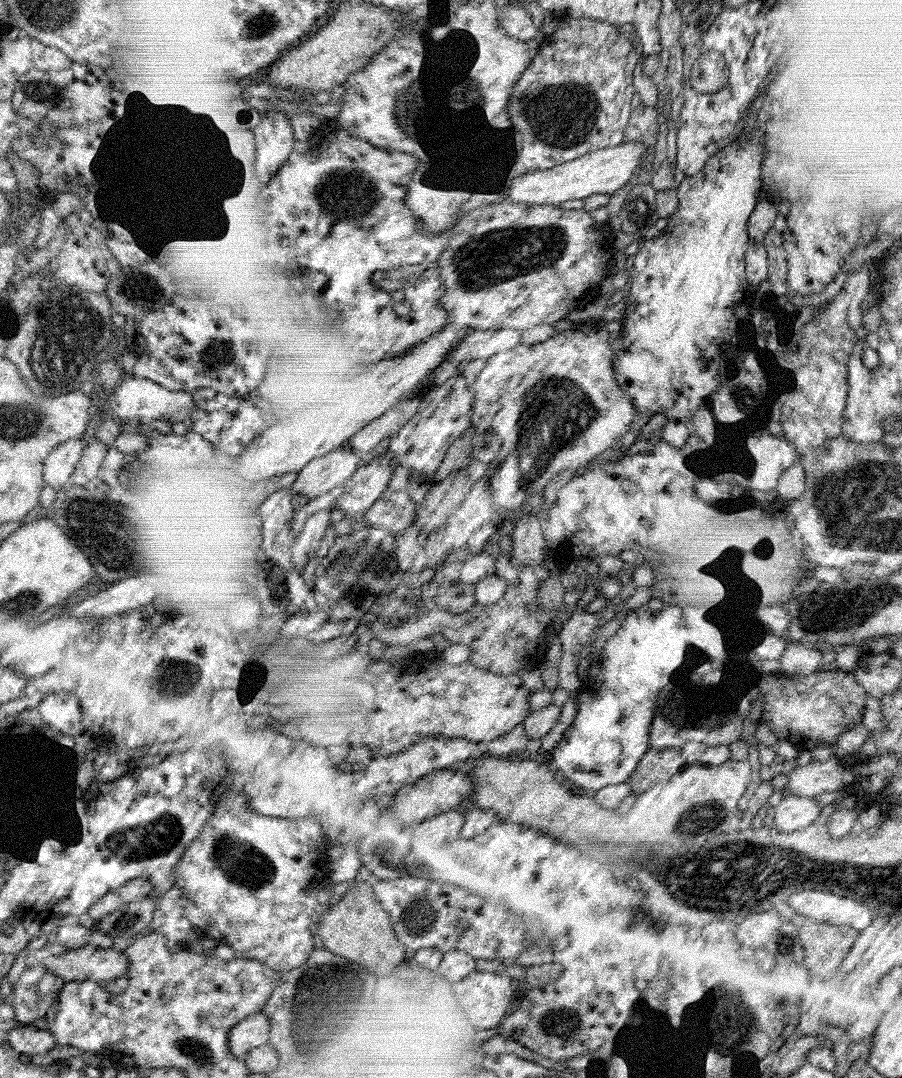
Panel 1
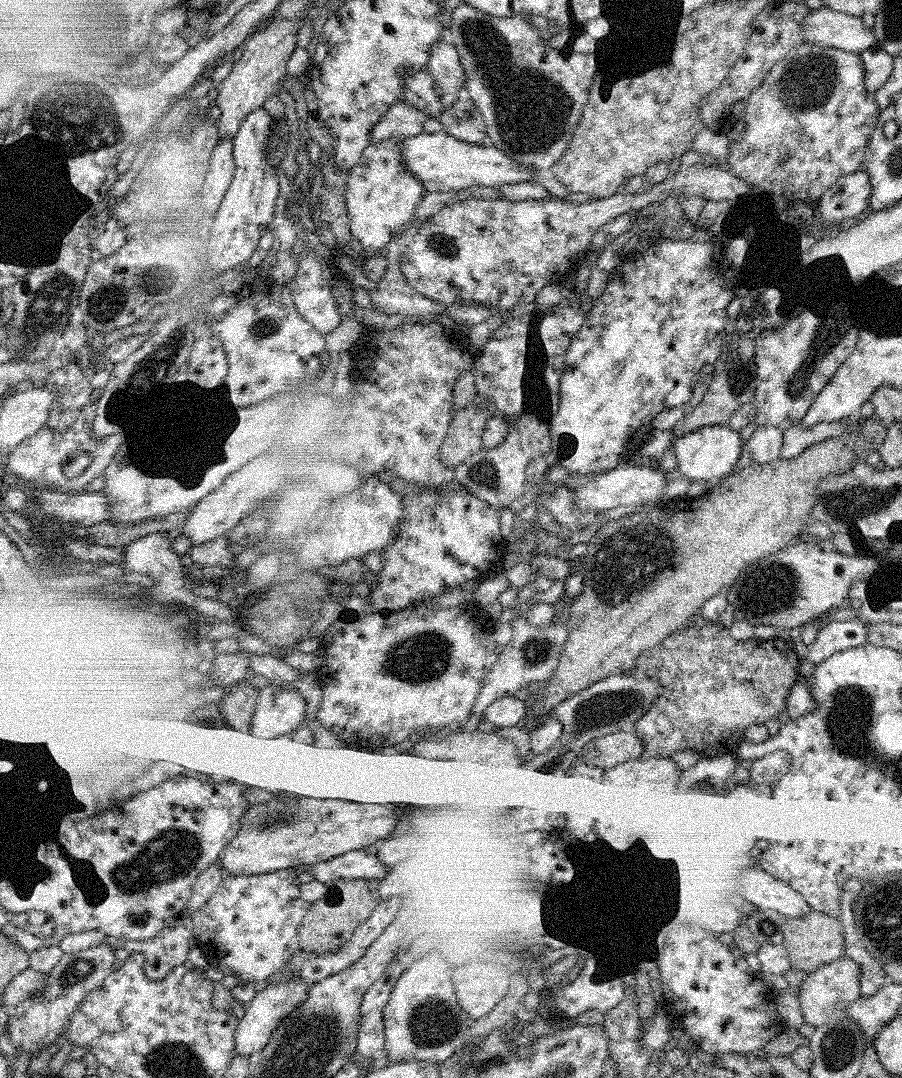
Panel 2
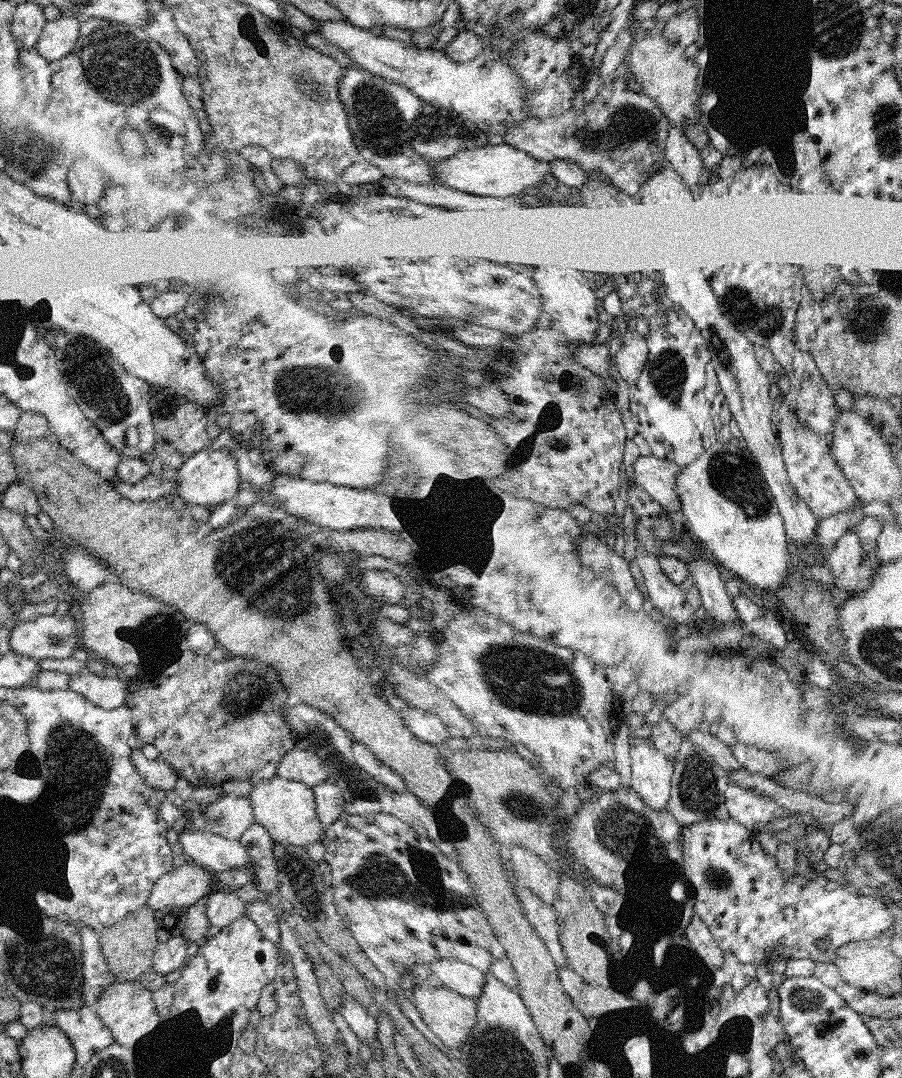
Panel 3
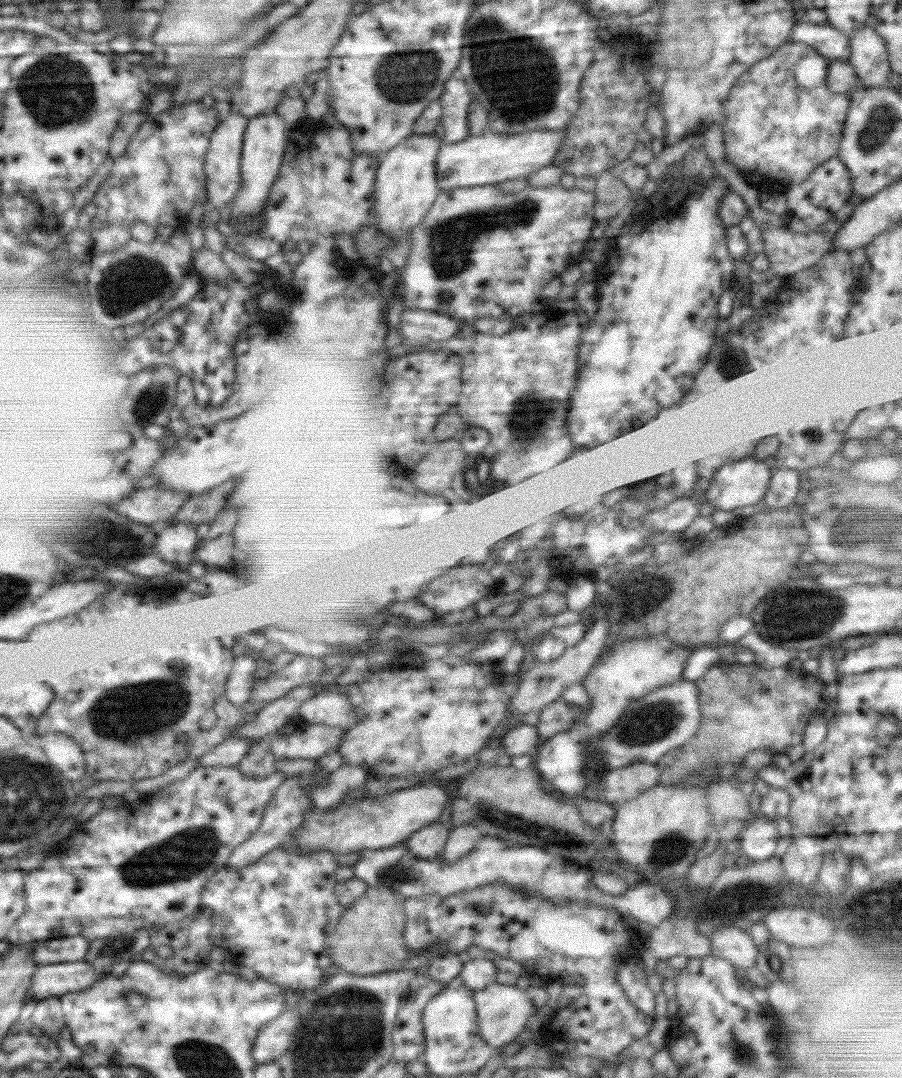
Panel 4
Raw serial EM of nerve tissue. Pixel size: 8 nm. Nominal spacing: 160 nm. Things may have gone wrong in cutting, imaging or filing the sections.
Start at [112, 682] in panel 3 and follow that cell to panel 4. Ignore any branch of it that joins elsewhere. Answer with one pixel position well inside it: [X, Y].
[885, 653]

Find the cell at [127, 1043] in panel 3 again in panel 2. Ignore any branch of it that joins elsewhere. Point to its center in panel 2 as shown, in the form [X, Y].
[827, 992]

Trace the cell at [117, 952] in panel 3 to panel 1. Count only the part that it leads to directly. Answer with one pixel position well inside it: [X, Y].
[825, 947]

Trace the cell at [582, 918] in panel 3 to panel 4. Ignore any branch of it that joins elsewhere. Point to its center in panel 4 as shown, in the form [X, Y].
[368, 939]

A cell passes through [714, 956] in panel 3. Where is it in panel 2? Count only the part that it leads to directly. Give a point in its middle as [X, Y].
[206, 884]

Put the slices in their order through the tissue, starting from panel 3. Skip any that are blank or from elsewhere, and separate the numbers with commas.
3, 2, 4, 1

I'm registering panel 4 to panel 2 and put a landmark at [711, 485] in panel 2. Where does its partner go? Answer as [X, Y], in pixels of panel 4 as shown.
[725, 521]

